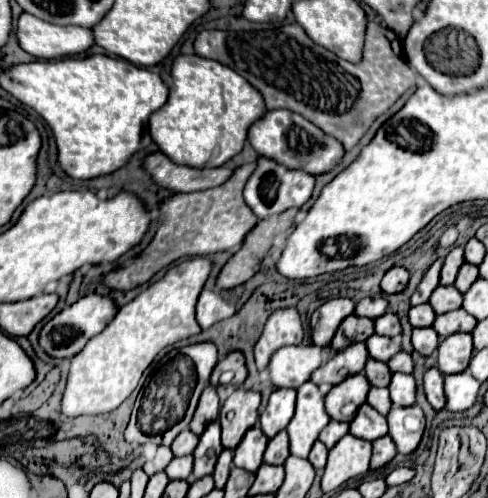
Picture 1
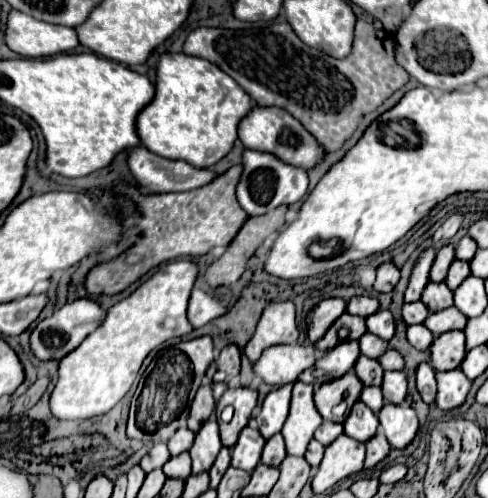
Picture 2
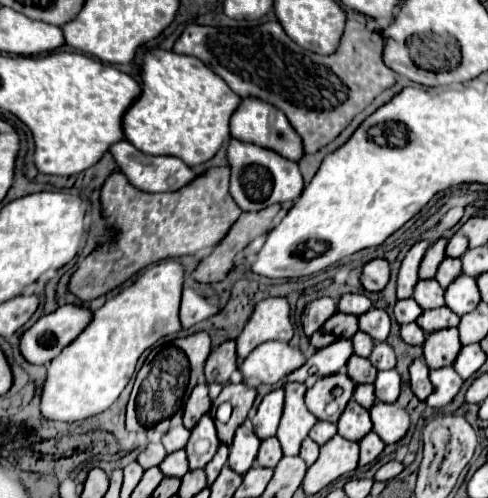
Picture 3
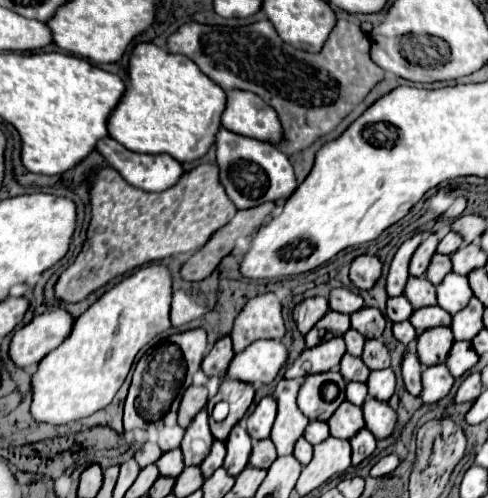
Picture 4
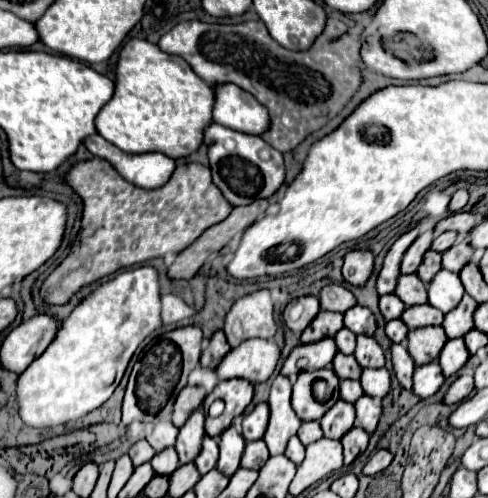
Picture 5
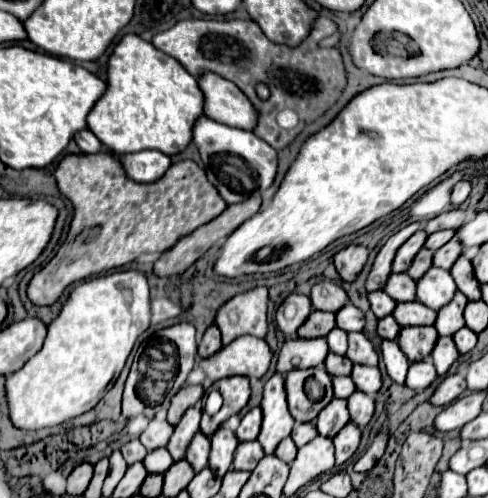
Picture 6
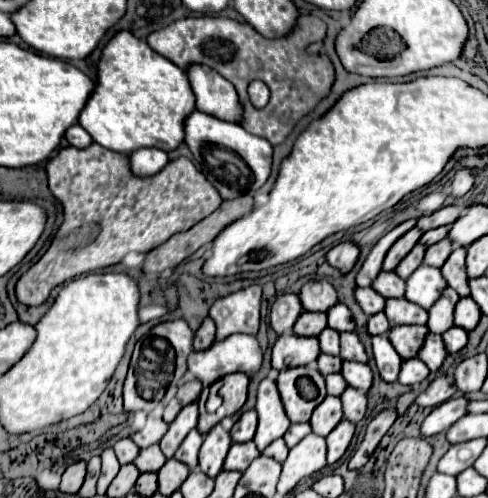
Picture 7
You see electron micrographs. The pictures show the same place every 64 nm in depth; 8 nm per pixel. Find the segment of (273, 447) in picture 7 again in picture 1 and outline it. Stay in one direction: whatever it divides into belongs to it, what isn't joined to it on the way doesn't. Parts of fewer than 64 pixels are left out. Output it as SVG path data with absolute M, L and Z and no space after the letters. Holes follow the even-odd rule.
M318 440L318 442L312 446L312 452L308 454L308 460L310 460L310 464L312 464L316 470L322 470L324 464L326 464L326 458L328 458L328 448Z

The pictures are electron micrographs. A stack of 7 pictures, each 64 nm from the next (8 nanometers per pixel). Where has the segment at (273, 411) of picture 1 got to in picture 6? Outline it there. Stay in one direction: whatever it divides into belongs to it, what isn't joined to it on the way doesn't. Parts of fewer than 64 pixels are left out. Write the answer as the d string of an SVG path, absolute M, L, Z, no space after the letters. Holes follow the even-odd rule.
M256 406L250 412L246 412L244 418L240 420L240 426L236 428L236 438L240 442L256 440L258 432L260 432L260 422L262 422L262 410Z

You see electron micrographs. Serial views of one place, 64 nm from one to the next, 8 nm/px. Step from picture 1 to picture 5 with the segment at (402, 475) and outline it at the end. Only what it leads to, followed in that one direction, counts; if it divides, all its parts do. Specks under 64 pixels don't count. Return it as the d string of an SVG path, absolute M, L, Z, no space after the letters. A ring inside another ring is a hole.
M380 448L380 450L376 450L376 452L366 460L366 464L364 464L364 468L362 468L362 474L372 476L372 474L384 470L384 468L390 464L390 460L392 460L392 452Z

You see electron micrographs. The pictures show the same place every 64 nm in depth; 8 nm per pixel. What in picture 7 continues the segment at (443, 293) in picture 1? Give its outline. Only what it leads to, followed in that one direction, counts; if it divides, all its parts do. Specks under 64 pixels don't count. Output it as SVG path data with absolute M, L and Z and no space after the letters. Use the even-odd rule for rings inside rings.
M382 271L372 282L372 288L384 298L402 298L404 280L395 272Z

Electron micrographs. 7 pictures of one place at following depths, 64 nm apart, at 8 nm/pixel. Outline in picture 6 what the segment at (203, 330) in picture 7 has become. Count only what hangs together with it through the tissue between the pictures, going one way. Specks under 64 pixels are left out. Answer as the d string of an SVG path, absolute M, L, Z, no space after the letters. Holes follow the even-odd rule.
M212 324L212 326L206 328L206 332L204 332L204 336L202 336L200 344L198 344L198 356L200 358L208 358L216 350L220 350L220 346L222 346L222 342L220 342L220 330L218 330L216 324Z

